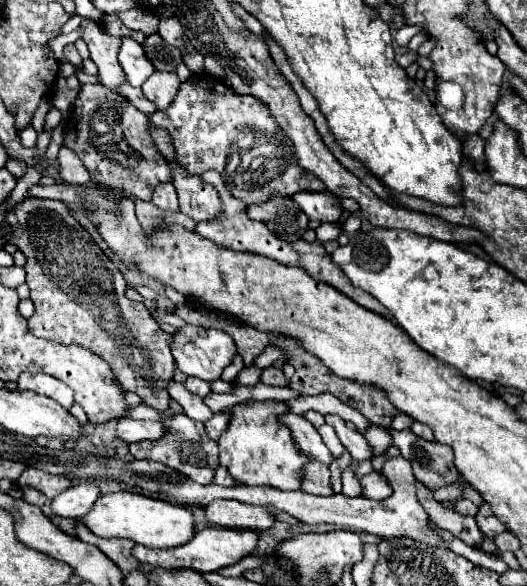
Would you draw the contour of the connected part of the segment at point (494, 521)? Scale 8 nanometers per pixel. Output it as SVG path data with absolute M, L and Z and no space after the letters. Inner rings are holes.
M484 502L478 510L478 514L474 516L476 518L476 524L478 528L484 532L484 536L488 536L490 540L494 540L500 532L506 532L506 526L500 518L496 518L496 514L492 512L492 508Z

